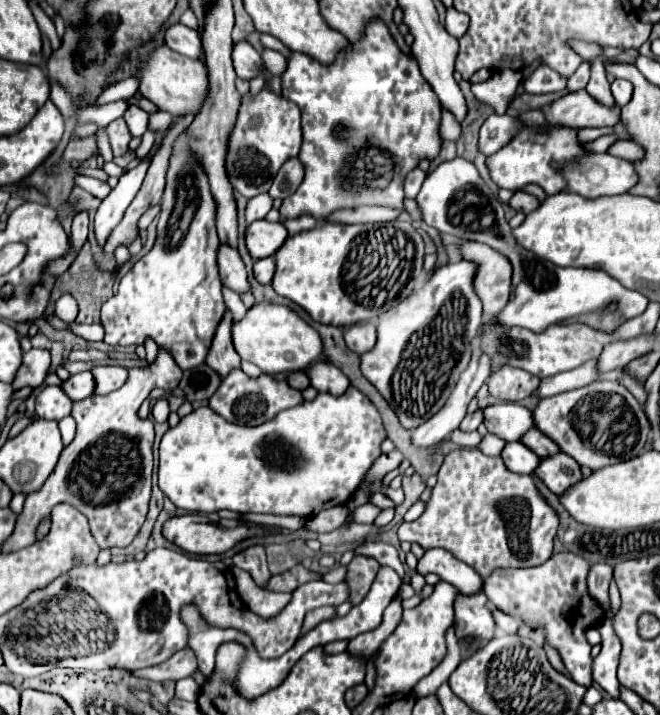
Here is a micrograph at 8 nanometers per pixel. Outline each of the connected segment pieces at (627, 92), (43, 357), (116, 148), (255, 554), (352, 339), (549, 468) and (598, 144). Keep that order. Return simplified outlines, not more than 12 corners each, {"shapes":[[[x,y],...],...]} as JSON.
{"shapes":[[[615,80],[611,94],[615,104],[625,106],[631,100],[633,86],[629,80]],[[29,350],[13,380],[13,390],[43,384],[47,350]],[[123,118],[107,126],[113,156],[125,154],[131,134]],[[251,546],[233,556],[233,564],[265,588],[271,572],[265,548]],[[357,322],[343,330],[349,350],[363,354],[373,348],[373,322]],[[563,452],[541,458],[535,476],[557,496],[583,478]],[[615,134],[585,144],[591,152],[607,152],[619,140]]]}

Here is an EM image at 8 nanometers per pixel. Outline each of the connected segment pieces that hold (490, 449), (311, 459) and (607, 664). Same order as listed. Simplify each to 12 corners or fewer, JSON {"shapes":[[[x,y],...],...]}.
{"shapes":[[[485,434],[479,450],[487,456],[499,456],[505,442]],[[353,386],[255,428],[201,406],[159,446],[191,512],[345,504],[387,432]],[[607,618],[591,676],[611,698],[619,698],[617,672],[621,642]]]}

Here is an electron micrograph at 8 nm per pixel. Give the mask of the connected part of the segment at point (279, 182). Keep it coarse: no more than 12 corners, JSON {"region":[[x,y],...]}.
{"region":[[299,158],[277,172],[271,198],[287,198],[305,176]]}

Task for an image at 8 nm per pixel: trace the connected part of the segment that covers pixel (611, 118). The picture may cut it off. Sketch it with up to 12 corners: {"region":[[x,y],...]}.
{"region":[[585,90],[543,106],[551,124],[601,128],[619,122]]}

